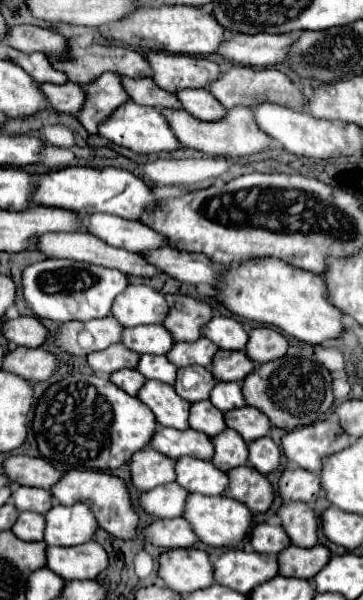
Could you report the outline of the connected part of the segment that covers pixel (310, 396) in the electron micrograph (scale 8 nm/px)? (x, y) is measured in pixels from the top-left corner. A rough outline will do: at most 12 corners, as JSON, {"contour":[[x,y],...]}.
{"contour":[[311,347],[259,365],[247,405],[285,431],[333,405]]}

